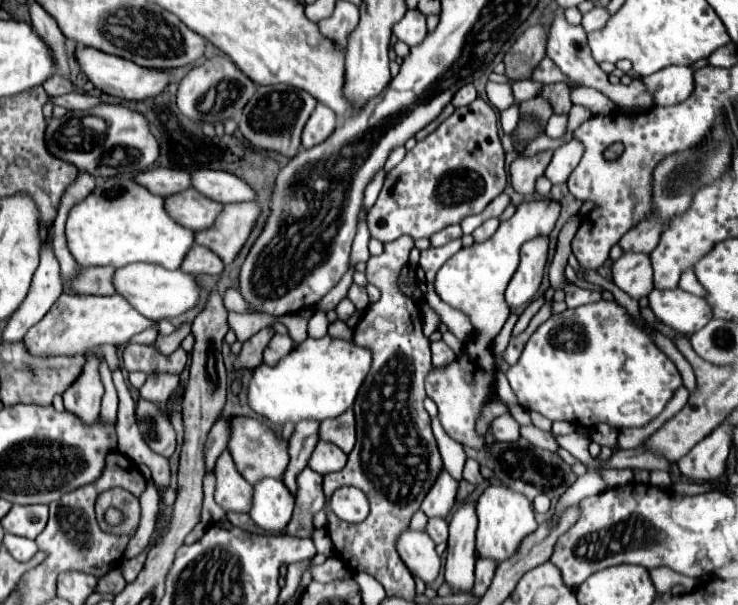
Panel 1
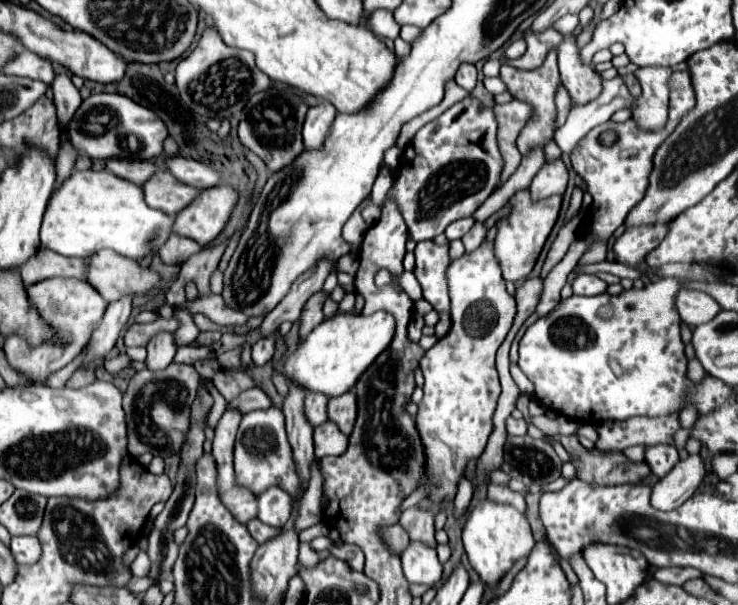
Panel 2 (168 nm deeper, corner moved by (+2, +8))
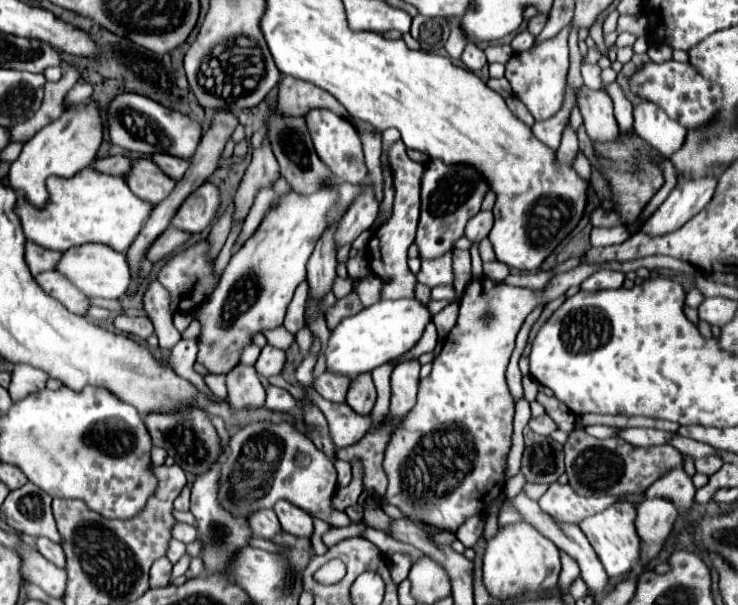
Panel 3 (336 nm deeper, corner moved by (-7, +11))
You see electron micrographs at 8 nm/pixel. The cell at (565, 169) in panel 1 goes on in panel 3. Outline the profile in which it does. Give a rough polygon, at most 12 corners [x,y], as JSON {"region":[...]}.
{"region":[[658,106],[634,108],[634,130],[664,158],[686,138]]}

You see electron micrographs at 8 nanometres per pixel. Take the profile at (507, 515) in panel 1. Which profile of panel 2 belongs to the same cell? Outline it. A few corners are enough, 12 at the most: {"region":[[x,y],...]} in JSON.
{"region":[[479,501],[463,525],[471,567],[501,579],[535,545],[509,503]]}

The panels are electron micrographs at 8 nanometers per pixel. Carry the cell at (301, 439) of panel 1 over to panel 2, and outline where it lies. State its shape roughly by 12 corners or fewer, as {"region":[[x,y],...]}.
{"region":[[305,395],[305,417],[313,427],[327,421],[325,395]]}

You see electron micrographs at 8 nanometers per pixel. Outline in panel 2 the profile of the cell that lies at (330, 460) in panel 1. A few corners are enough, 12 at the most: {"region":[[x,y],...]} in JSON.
{"region":[[327,421],[315,427],[313,441],[317,459],[341,455],[347,437]]}

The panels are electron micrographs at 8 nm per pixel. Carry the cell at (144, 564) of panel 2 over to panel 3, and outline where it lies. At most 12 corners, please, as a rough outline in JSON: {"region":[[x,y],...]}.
{"region":[[160,558],[150,570],[150,588],[170,584],[172,562]]}

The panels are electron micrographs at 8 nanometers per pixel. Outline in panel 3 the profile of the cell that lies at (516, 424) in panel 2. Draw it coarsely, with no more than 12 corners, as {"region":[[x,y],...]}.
{"region":[[546,414],[528,424],[536,434],[550,436],[558,426]]}

